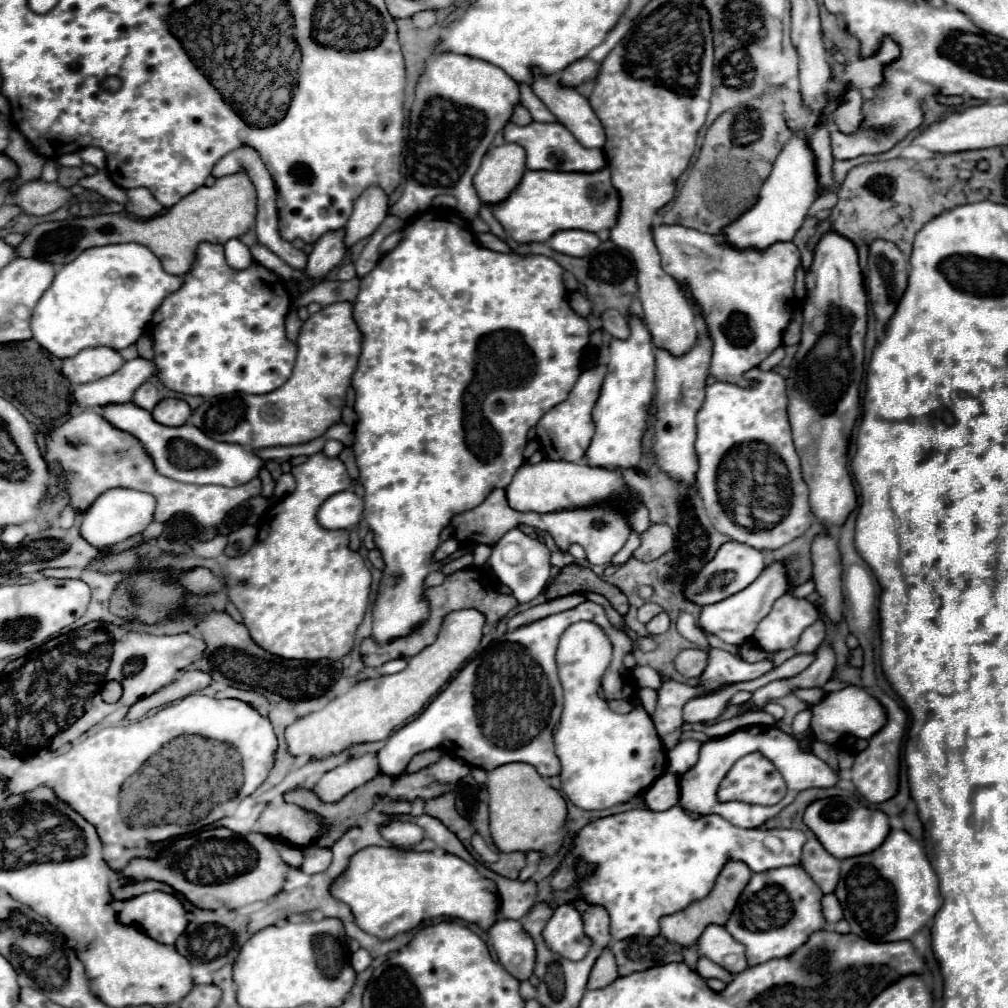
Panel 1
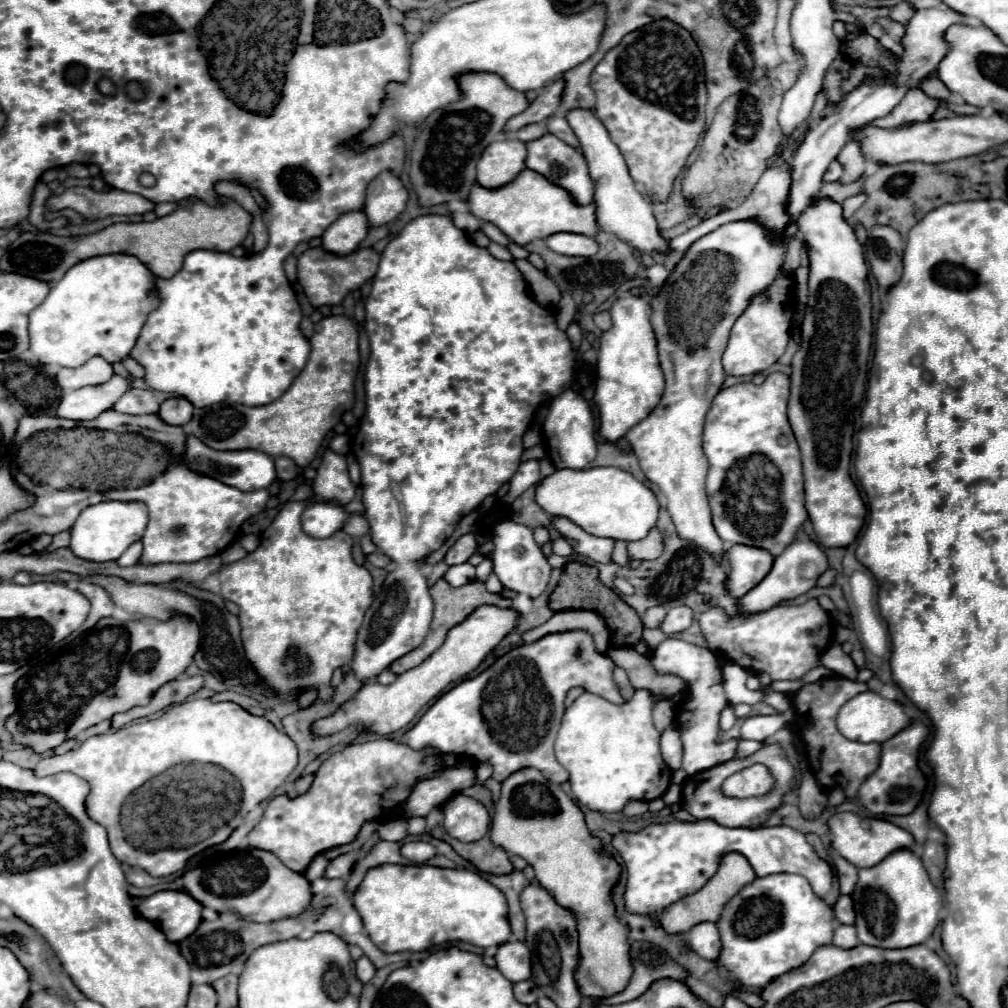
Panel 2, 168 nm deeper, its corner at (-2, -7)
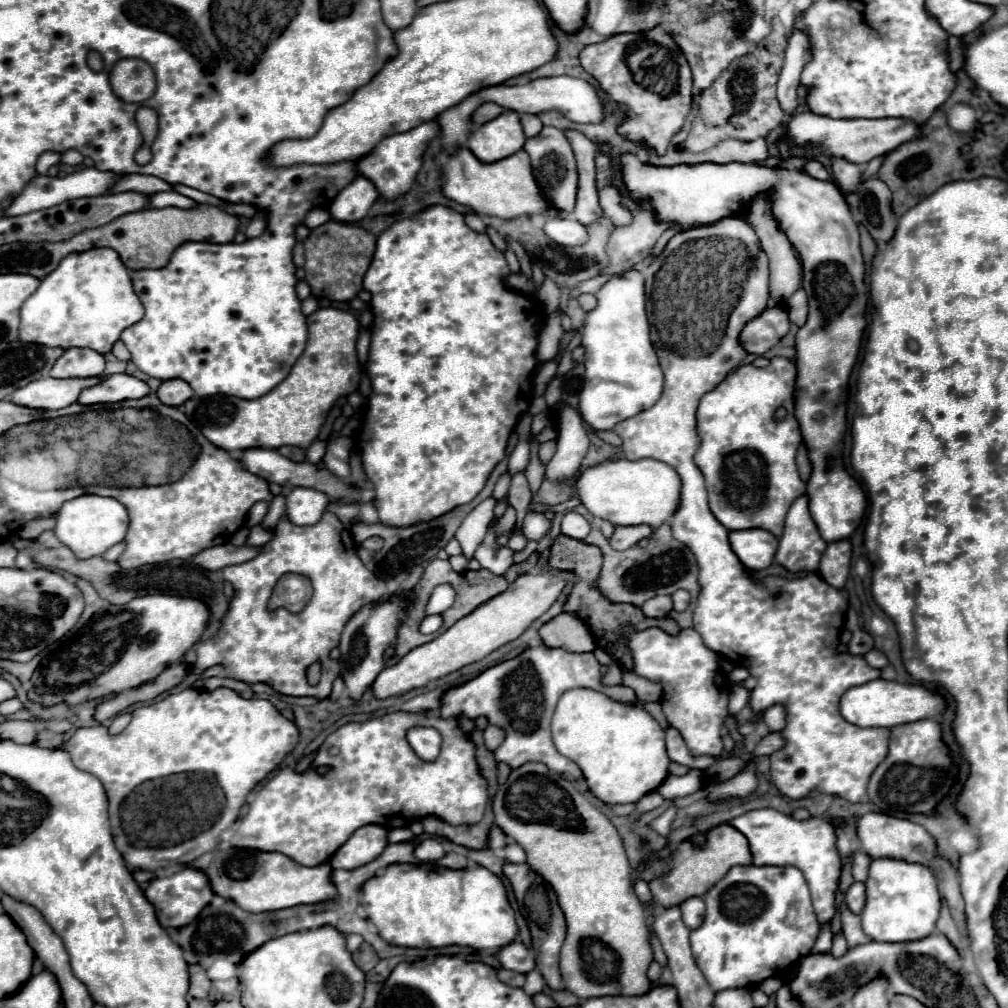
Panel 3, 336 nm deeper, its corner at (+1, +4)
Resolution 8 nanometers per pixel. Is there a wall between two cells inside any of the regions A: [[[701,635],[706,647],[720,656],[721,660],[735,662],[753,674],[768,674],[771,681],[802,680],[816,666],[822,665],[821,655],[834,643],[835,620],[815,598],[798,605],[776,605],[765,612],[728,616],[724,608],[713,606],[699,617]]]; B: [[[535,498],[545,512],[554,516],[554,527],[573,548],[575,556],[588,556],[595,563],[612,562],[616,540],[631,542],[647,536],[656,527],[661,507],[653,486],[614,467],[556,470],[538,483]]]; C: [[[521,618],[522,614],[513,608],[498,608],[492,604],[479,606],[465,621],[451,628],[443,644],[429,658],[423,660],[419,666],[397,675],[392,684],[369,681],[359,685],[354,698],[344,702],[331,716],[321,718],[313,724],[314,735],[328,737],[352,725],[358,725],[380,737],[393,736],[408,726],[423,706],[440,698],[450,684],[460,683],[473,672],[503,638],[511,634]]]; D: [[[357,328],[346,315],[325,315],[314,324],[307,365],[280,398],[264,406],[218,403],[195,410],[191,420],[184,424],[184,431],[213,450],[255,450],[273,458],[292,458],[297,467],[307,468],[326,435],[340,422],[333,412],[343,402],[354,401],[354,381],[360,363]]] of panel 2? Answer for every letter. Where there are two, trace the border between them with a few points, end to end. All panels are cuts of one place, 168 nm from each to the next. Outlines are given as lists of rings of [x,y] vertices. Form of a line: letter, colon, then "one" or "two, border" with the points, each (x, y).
A: one
B: two, border (554, 517), (568, 517), (592, 534), (610, 537), (615, 540)
C: one
D: one

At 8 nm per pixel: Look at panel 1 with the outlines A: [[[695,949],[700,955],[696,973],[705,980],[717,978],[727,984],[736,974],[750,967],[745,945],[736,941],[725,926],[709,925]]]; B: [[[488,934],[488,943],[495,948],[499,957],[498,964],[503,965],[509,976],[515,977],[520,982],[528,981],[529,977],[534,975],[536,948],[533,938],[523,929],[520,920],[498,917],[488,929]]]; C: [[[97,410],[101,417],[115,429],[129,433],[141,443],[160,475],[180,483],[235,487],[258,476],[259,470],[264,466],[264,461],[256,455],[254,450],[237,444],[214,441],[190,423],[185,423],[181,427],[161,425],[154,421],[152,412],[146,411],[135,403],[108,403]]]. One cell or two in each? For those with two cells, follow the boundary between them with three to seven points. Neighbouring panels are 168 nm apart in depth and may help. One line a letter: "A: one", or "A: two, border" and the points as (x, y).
A: two, border (700, 955), (703, 954), (716, 962), (733, 976)
B: one
C: one

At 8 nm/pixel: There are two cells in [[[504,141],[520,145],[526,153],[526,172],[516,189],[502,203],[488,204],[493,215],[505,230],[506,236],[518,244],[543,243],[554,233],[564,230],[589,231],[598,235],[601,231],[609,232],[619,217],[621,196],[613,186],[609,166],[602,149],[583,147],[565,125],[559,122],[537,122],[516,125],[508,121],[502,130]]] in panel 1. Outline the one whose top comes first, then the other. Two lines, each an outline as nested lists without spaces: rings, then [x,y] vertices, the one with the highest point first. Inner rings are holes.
[[[508,121],[502,130],[504,141],[520,145],[526,153],[526,170],[548,170],[593,173],[606,167],[607,160],[602,149],[583,147],[565,125],[559,122],[537,122],[516,125]]]
[[[609,166],[593,173],[526,170],[511,195],[502,203],[488,204],[505,230],[518,244],[543,243],[564,230],[589,231],[598,235],[609,232],[617,223],[621,196],[613,186]]]

